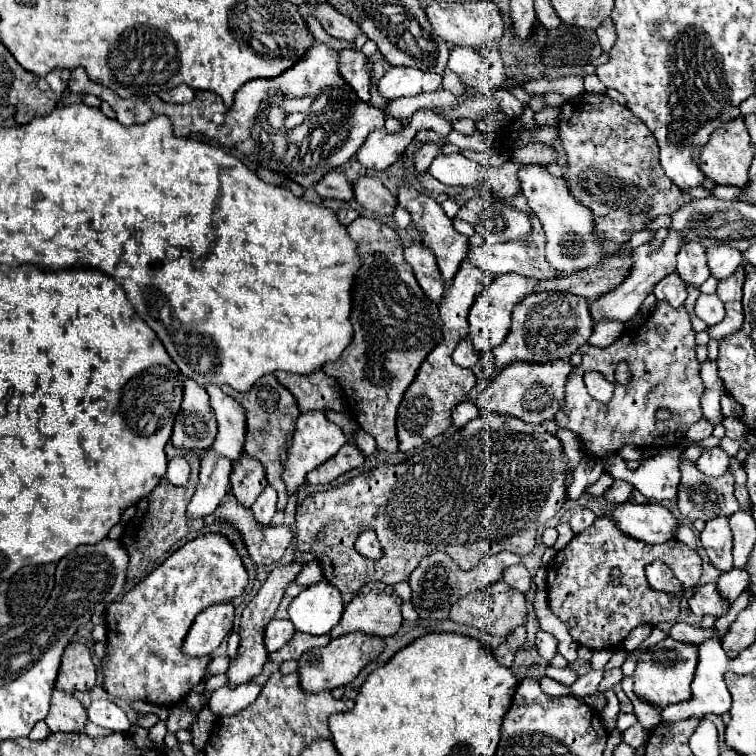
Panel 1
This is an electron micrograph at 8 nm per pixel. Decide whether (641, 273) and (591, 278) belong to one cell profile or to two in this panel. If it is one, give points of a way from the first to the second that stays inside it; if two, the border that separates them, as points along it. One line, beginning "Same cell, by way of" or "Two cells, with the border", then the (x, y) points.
Two cells, with the border (590, 303), (615, 290), (616, 287), (619, 287), (620, 283), (624, 282), (629, 270), (631, 270), (631, 254), (633, 250)

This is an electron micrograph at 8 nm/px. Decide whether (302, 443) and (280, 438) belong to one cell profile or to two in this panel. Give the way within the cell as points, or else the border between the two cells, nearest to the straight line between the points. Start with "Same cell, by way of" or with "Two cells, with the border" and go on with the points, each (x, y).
Two cells, with the border (290, 495), (283, 482), (283, 472), (285, 458), (288, 458), (288, 451), (292, 444), (296, 423), (301, 413)

